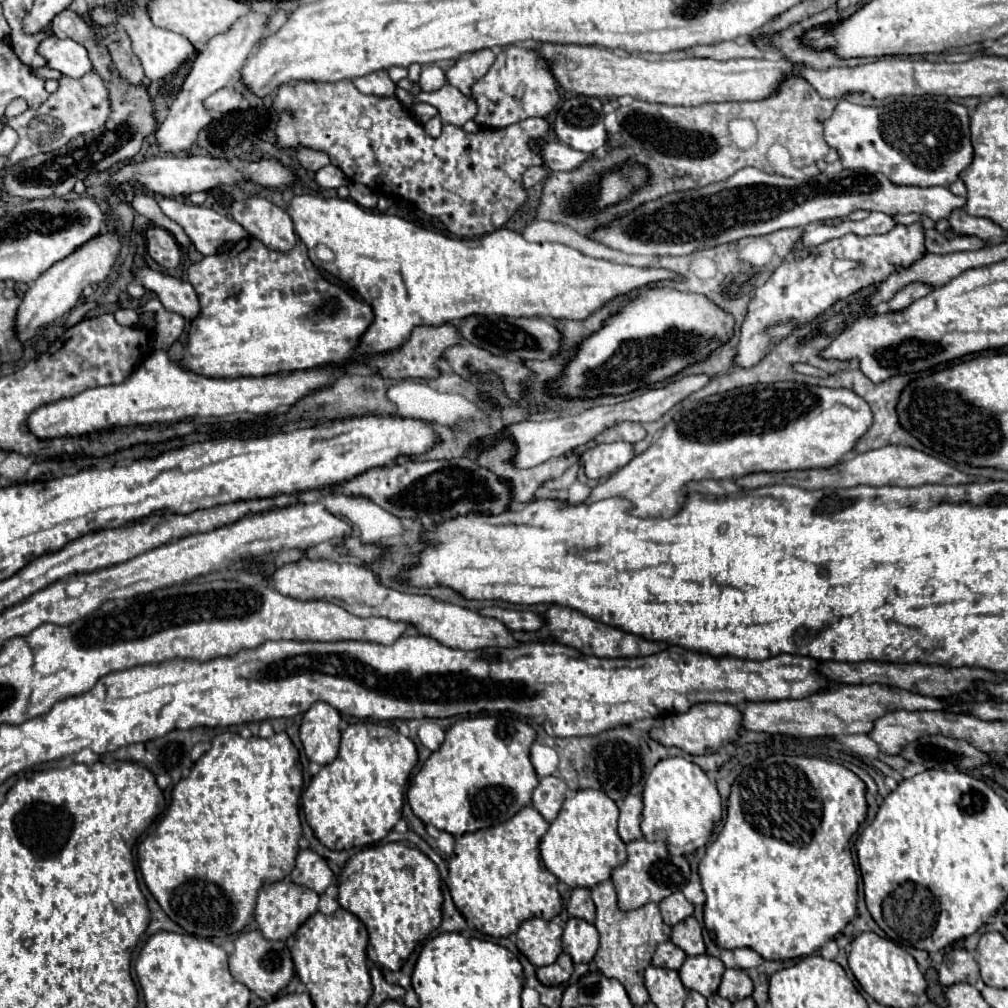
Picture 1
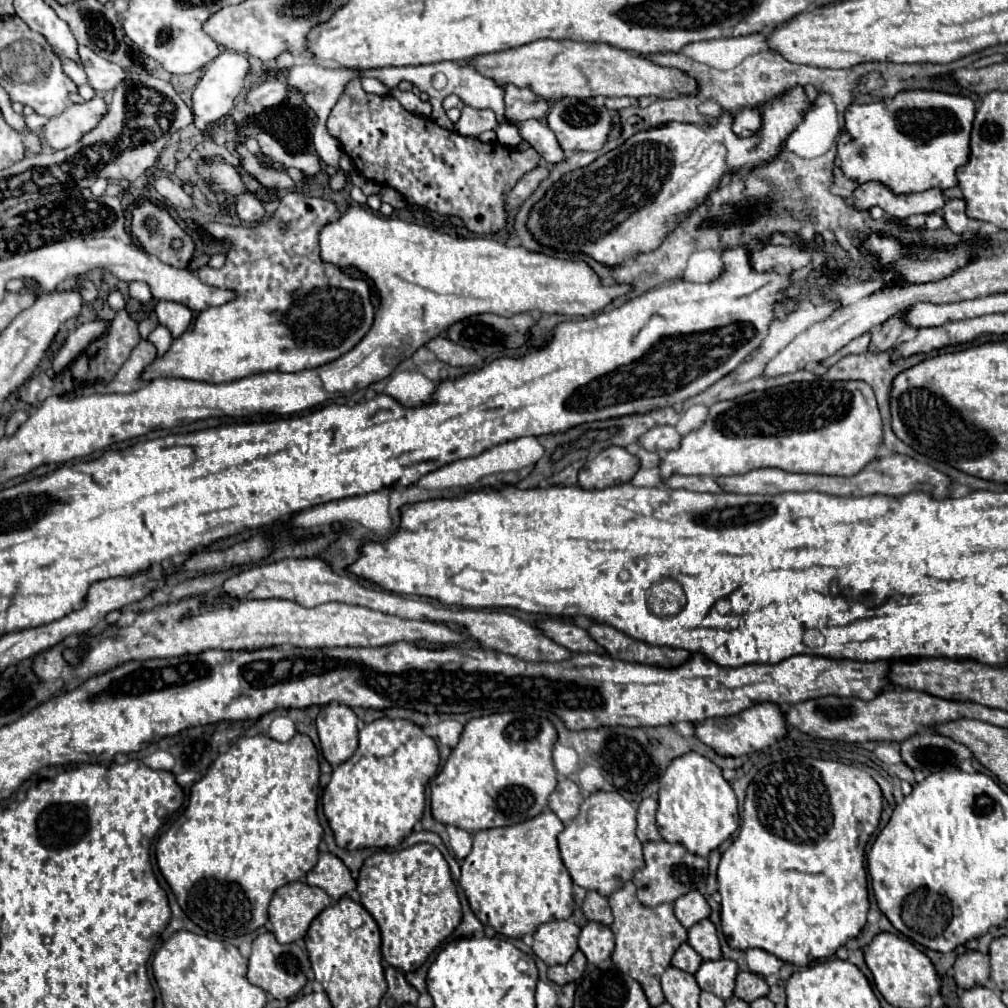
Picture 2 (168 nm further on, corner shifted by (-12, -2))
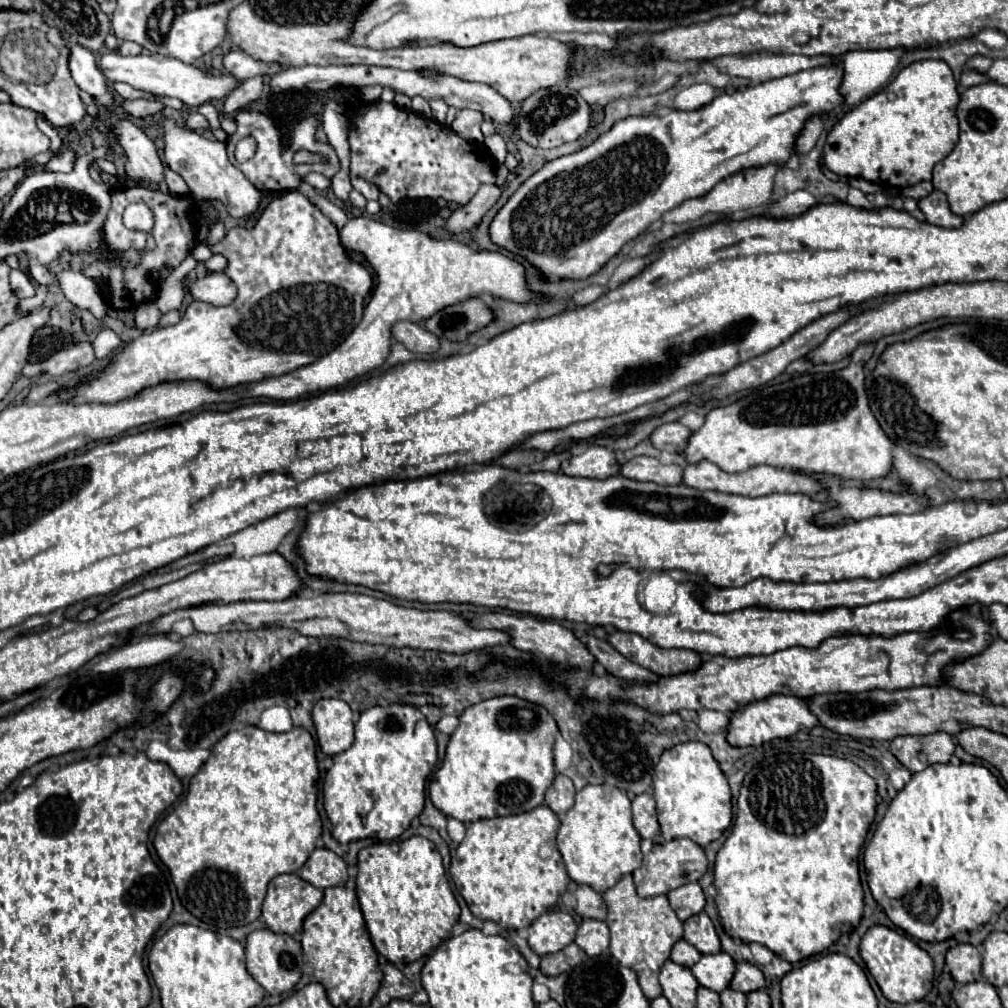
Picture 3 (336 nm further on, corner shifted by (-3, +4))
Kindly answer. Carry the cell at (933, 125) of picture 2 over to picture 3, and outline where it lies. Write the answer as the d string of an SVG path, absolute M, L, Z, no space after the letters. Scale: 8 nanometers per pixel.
M915 61L903 67L897 77L879 93L851 109L827 135L823 147L825 165L841 177L861 177L877 185L911 187L933 179L933 167L943 161L955 147L959 137L959 121L955 109L959 105L957 83L945 61Z

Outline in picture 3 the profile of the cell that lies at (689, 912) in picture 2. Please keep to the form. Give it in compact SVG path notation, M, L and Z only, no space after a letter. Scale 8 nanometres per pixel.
M687 883L683 887L677 887L667 895L667 899L681 921L697 915L705 907L705 897L699 883Z

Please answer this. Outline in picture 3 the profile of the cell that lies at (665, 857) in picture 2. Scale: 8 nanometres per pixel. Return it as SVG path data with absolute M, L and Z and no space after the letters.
M657 835L653 839L643 839L641 851L643 851L643 865L633 871L633 879L635 879L639 897L667 895L671 889L677 889L685 883L699 881L707 871L707 857L705 857L703 849L689 839L665 841Z

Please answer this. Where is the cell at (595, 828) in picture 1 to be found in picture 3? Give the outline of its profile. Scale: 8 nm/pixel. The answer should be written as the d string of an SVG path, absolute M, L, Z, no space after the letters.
M585 785L575 795L575 805L561 817L557 849L575 883L589 885L597 893L613 887L621 875L641 865L641 837L631 823L631 801L625 791L611 785Z

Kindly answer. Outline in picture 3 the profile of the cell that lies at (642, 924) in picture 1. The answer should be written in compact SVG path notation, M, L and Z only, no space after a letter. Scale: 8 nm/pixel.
M623 875L615 887L607 889L603 893L603 899L607 903L607 919L611 931L611 955L625 967L633 969L637 973L639 985L643 989L643 995L651 1001L661 995L659 985L659 969L669 959L671 947L683 937L683 923L677 919L675 911L671 909L665 895L657 895L651 899L643 899L635 893L633 877Z

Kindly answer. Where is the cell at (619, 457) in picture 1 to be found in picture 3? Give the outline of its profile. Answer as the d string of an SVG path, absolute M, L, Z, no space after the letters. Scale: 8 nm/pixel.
M589 445L581 455L573 455L571 459L561 463L561 473L569 477L591 477L605 479L621 473L621 465L615 453L603 445Z

